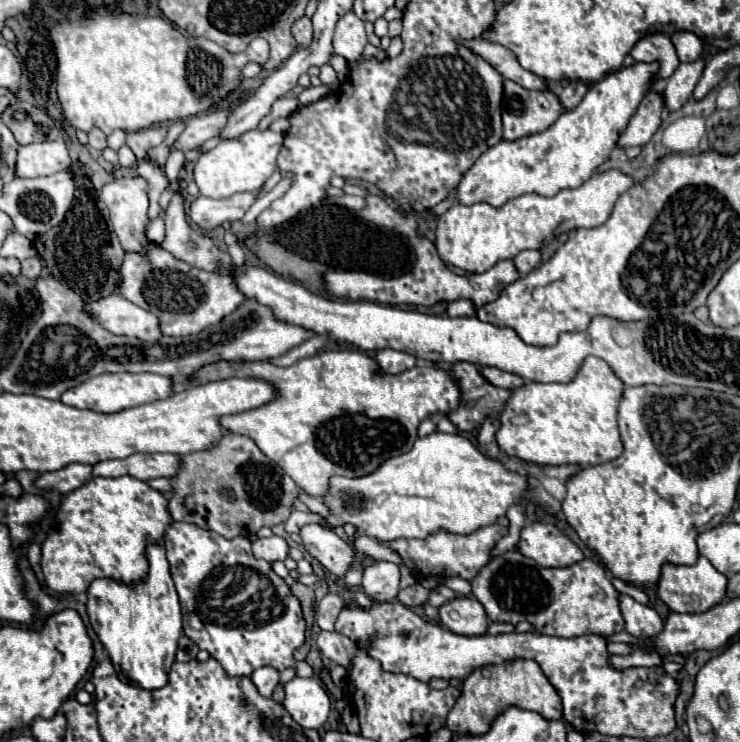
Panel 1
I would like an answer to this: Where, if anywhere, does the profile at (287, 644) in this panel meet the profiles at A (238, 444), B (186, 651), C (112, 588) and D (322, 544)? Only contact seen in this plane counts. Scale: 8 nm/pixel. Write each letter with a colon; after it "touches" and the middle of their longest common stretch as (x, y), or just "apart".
A: touches (210, 530)
B: touches (191, 640)
C: touches (174, 587)
D: apart

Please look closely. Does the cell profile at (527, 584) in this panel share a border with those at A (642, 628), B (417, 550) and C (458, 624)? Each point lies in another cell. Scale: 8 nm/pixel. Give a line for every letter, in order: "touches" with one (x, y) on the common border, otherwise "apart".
A: touches (621, 612)
B: touches (480, 570)
C: touches (483, 608)

